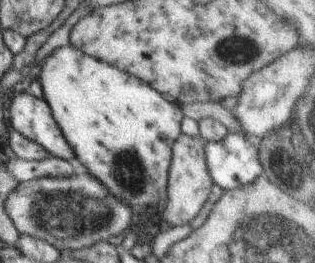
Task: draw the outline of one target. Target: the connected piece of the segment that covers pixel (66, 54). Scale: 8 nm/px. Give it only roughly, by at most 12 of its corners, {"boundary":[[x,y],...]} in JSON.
{"boundary":[[71,43],[43,98],[136,214],[166,198],[180,104]]}

